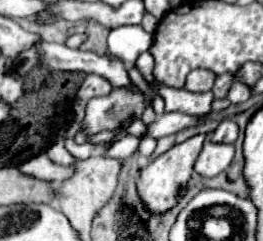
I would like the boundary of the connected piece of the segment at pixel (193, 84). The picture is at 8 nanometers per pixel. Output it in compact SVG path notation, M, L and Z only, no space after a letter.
M195 69L187 75L187 81L185 81L185 89L187 91L193 91L193 93L203 93L203 91L211 91L213 87L213 81L215 81L215 75L207 69Z

